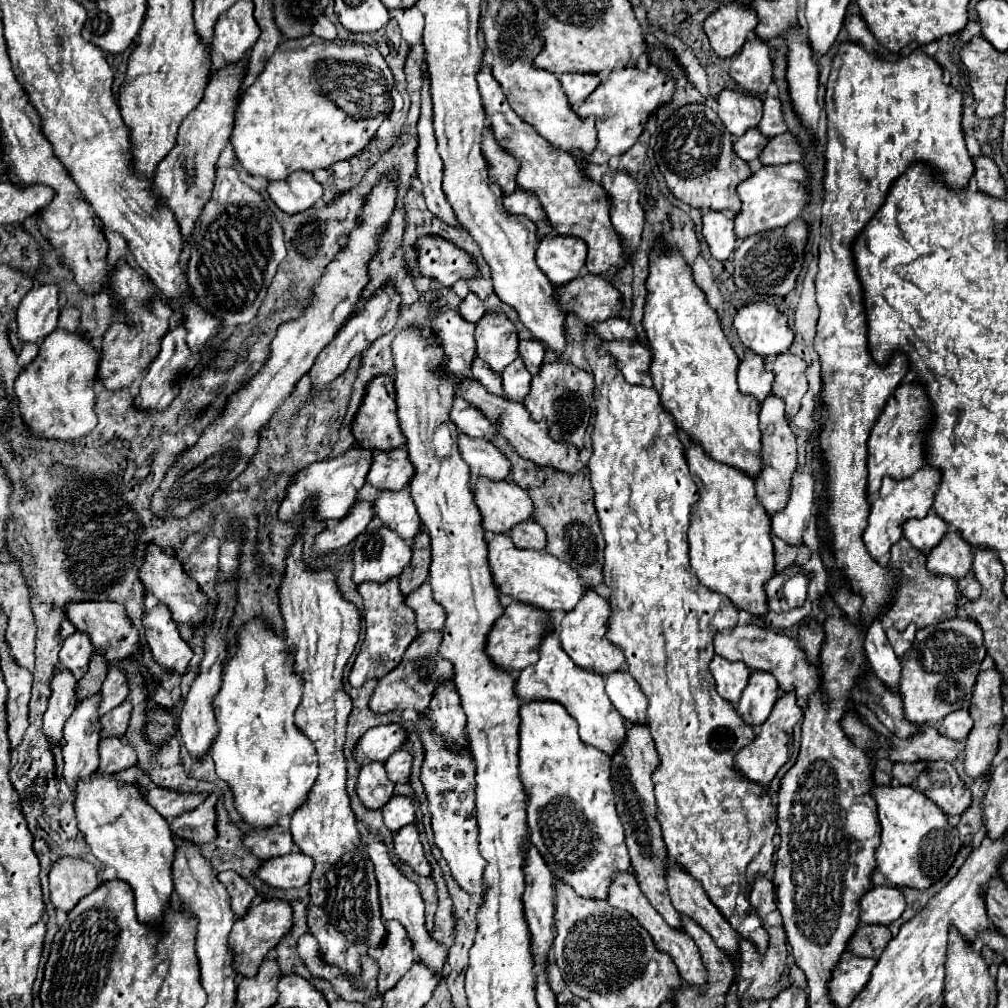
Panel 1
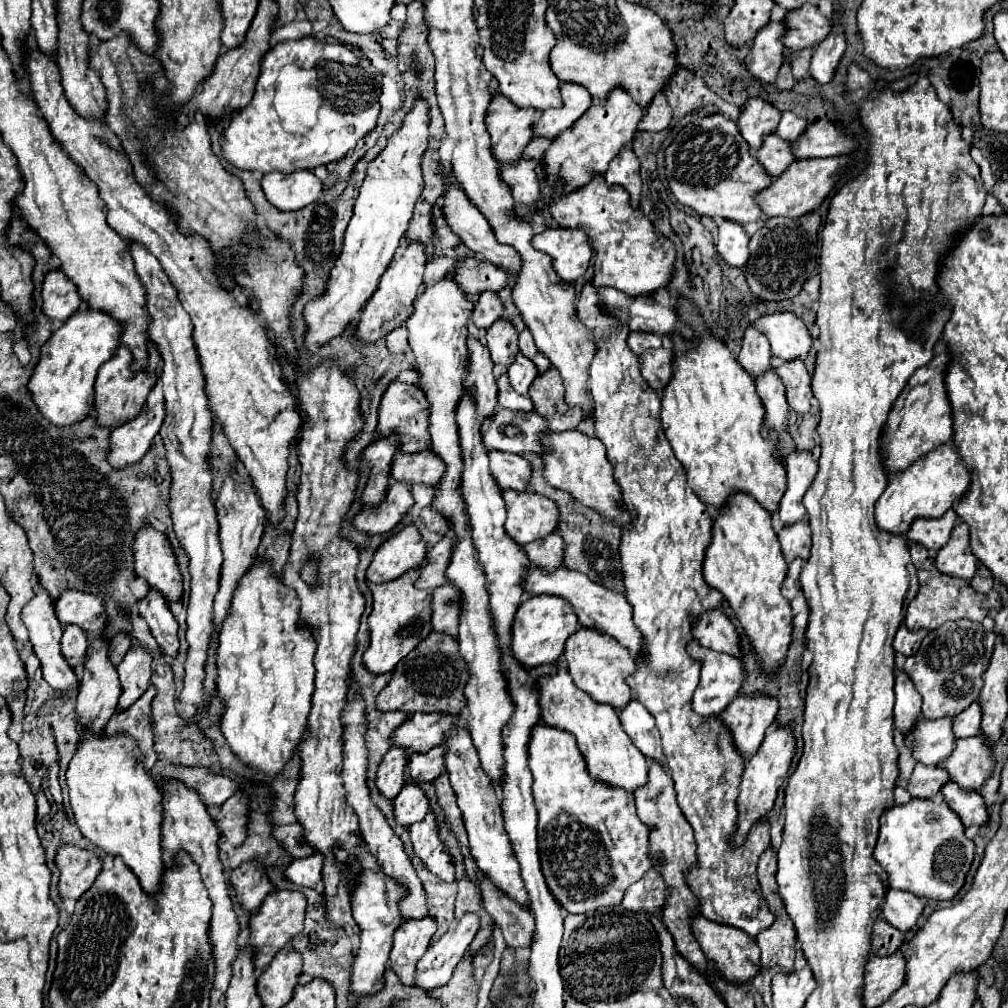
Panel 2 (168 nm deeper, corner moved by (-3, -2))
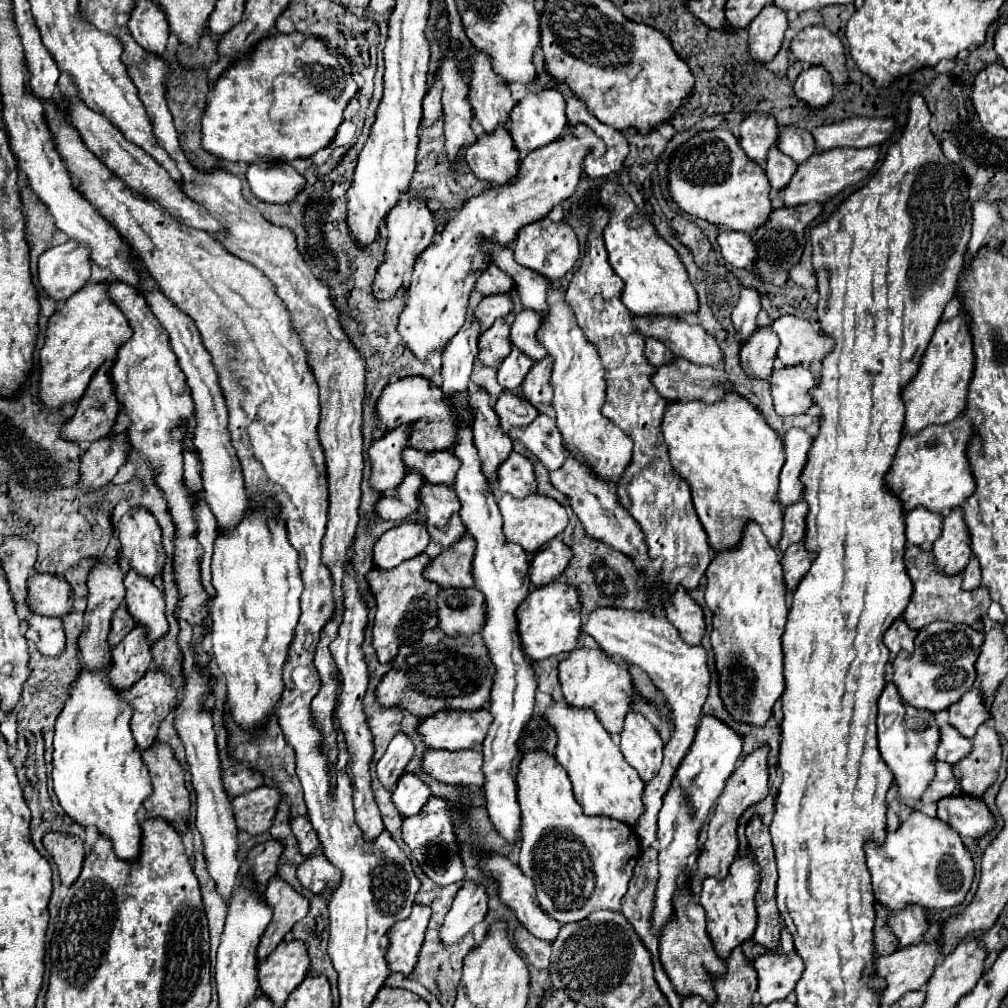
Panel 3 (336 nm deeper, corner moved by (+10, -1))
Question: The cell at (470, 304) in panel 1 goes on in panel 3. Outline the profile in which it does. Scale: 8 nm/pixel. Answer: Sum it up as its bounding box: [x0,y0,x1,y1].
[475,294,513,330]

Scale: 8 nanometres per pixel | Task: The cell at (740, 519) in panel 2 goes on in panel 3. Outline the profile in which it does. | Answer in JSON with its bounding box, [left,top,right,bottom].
[705,522,787,726]

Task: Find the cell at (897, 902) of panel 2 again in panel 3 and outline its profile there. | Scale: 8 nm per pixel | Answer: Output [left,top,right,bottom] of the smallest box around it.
[887,906,929,948]

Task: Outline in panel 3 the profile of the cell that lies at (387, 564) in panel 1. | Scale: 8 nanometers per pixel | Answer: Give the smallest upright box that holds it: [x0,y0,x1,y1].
[375,522,429,568]

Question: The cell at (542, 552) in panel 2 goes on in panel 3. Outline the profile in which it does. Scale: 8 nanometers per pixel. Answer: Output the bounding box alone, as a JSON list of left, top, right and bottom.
[531,540,573,586]

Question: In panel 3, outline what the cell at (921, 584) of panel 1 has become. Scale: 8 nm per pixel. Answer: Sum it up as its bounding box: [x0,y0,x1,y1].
[903,548,991,632]

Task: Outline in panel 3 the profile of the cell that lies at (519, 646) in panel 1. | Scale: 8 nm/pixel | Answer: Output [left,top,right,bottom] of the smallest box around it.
[517,582,581,660]

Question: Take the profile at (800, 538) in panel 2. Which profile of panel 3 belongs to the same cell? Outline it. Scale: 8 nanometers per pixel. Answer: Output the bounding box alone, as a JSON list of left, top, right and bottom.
[779,500,807,552]

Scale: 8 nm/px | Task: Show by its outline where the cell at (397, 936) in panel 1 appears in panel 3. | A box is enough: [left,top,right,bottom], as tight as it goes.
[387,904,431,976]

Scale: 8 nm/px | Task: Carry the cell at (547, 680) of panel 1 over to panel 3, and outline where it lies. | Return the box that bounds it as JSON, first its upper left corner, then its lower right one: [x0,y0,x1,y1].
[545,700,645,826]

